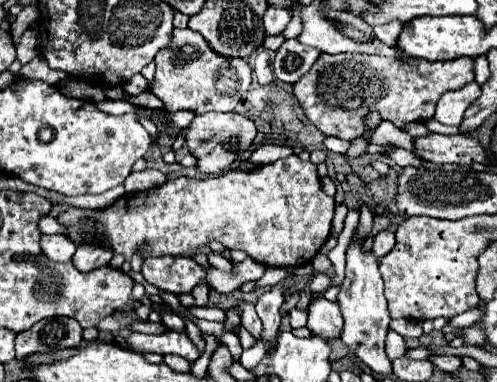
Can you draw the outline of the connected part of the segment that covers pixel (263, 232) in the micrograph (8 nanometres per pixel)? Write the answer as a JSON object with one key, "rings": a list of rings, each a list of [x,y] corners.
{"rings":[[[298,154],[276,160],[272,164],[256,166],[252,170],[226,170],[218,176],[188,178],[178,176],[166,180],[162,186],[124,194],[108,208],[68,208],[58,216],[58,222],[66,226],[66,236],[74,244],[102,244],[110,248],[114,256],[124,256],[126,262],[140,254],[142,258],[152,256],[184,256],[198,250],[206,250],[210,242],[222,242],[228,250],[242,250],[264,266],[304,266],[308,264],[330,234],[334,216],[334,198],[326,196],[320,184],[318,166],[310,160],[300,160]]]}

